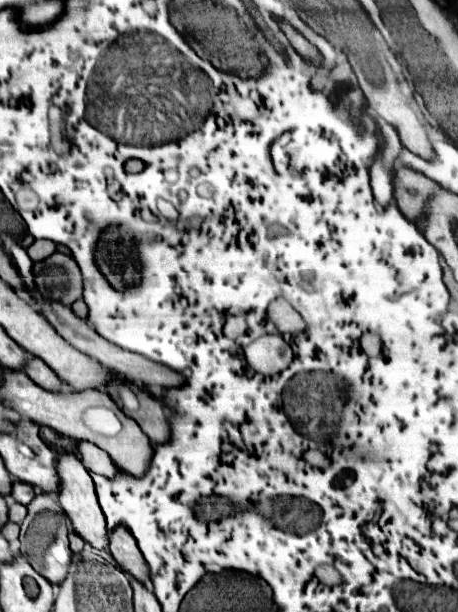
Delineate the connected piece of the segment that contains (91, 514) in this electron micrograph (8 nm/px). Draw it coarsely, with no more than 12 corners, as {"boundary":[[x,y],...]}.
{"boundary":[[59,453],[57,499],[77,535],[107,551],[93,479],[75,453]]}

